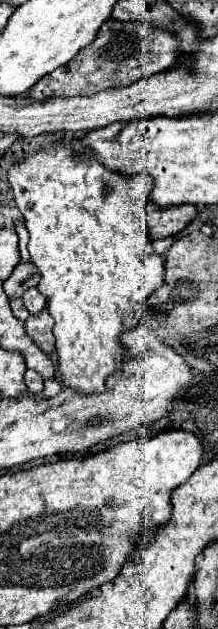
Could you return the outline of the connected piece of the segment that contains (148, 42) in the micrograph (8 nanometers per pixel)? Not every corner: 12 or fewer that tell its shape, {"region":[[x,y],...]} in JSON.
{"region":[[107,19],[31,97],[93,95],[175,67],[179,37]]}

